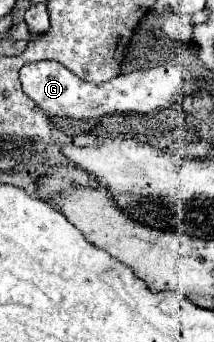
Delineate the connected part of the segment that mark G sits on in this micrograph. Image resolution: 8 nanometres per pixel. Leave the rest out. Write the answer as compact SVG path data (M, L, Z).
M32 62L20 70L20 82L24 94L34 100L50 116L70 116L76 120L82 118L100 118L114 112L138 112L150 114L164 110L170 104L170 96L176 96L184 86L184 74L168 64L150 70L134 70L120 74L104 84L90 84L68 72L62 64L52 62Z

